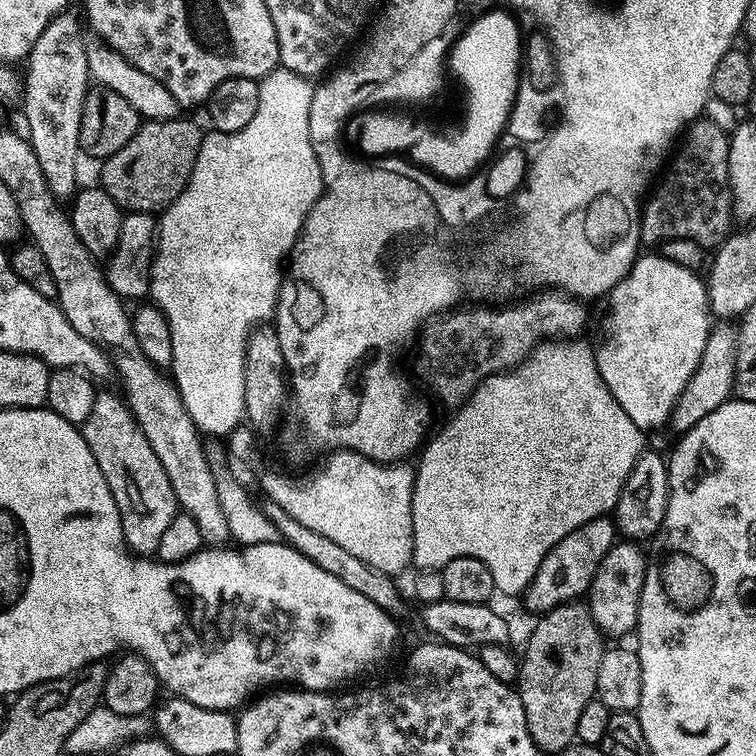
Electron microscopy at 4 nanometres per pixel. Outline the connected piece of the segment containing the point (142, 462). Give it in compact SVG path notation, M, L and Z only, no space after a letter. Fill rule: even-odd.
M104 390L97 391L94 398L94 410L90 410L90 418L86 418L82 431L98 462L98 470L102 470L110 486L110 494L118 506L118 514L124 531L124 543L133 553L141 552L144 555L141 557L151 557L155 553L166 526L170 526L170 522L178 514L176 495L170 486L170 478L166 478L166 470L162 470L162 462L158 462L158 454L154 454L146 434L132 415L132 410L127 403L121 399L119 401L112 393L104 392Z

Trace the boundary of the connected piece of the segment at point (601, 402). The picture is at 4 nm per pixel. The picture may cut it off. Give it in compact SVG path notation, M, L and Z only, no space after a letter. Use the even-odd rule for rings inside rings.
M546 342L536 348L520 367L482 381L472 397L423 445L419 453L420 465L414 468L416 481L412 487L412 564L417 569L442 570L446 562L454 558L478 558L478 562L490 570L490 578L494 578L499 595L519 597L528 591L528 585L538 574L538 566L542 566L542 558L546 558L555 544L562 542L566 534L578 530L578 526L599 516L608 516L615 509L630 470L640 453L645 451L645 433L630 422L630 414L622 410L606 382L602 382L595 351L576 343L580 342Z

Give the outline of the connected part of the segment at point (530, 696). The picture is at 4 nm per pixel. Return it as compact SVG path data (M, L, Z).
M567 602L557 605L556 608L551 608L549 612L543 613L539 617L540 620L536 624L536 629L528 636L528 645L524 648L524 656L522 652L522 659L520 660L520 675L518 677L518 691L520 694L520 701L524 707L526 718L530 718L530 726L536 728L535 734L540 730L540 738L544 740L546 736L552 738L552 734L556 738L560 738L562 734L576 734L576 727L578 726L578 717L582 715L582 710L586 710L586 706L596 696L596 683L598 682L598 666L602 666L602 658L606 651L605 637L602 635L600 628L592 621L592 613L588 611L587 607L580 602Z

